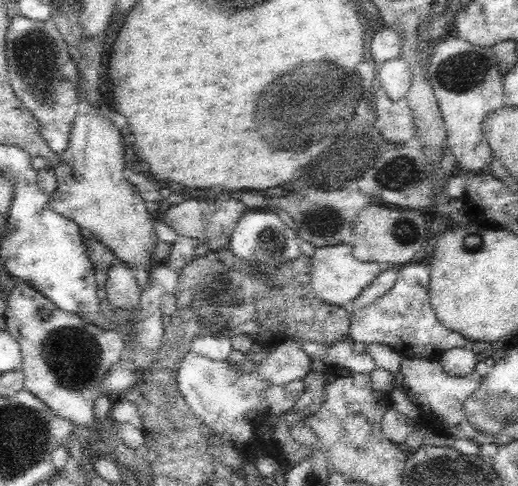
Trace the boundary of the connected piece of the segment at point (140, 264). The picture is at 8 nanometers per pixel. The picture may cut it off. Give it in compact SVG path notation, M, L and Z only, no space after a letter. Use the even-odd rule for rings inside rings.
M96 102L85 104L80 114L75 117L69 145L63 153L58 154L55 163L54 175L57 179L57 187L51 195L48 195L47 202L51 210L72 219L80 229L88 229L92 232L94 238L133 271L145 269L151 273L157 263L151 259L151 255L159 242L155 232L156 215L148 211L135 186L123 176L123 170L126 168L123 159L125 157L123 131L117 129L109 117L101 115L98 108Z

